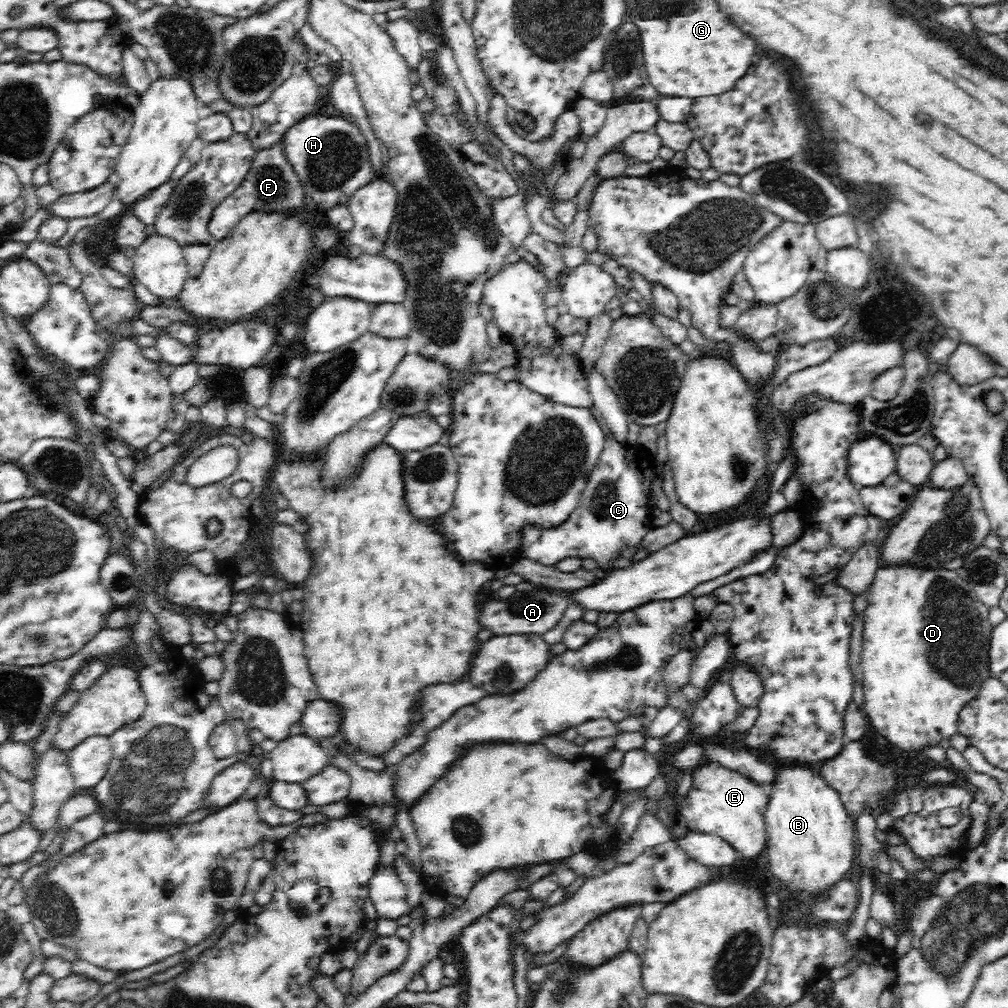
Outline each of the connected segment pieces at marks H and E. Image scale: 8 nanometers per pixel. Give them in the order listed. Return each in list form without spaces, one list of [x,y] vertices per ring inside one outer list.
[[[314,115],[303,118],[282,138],[285,153],[289,163],[298,173],[302,186],[306,189],[306,197],[318,211],[323,213],[336,204],[348,204],[349,195],[361,186],[368,184],[375,178],[374,168],[370,162],[370,148],[360,128],[352,121],[342,117]]]
[[[709,761],[691,770],[692,786],[679,801],[678,816],[688,824],[689,831],[714,834],[724,838],[734,850],[746,858],[758,856],[767,845],[766,816],[770,802],[769,791],[754,784],[750,778],[735,770],[724,768],[719,762]]]

